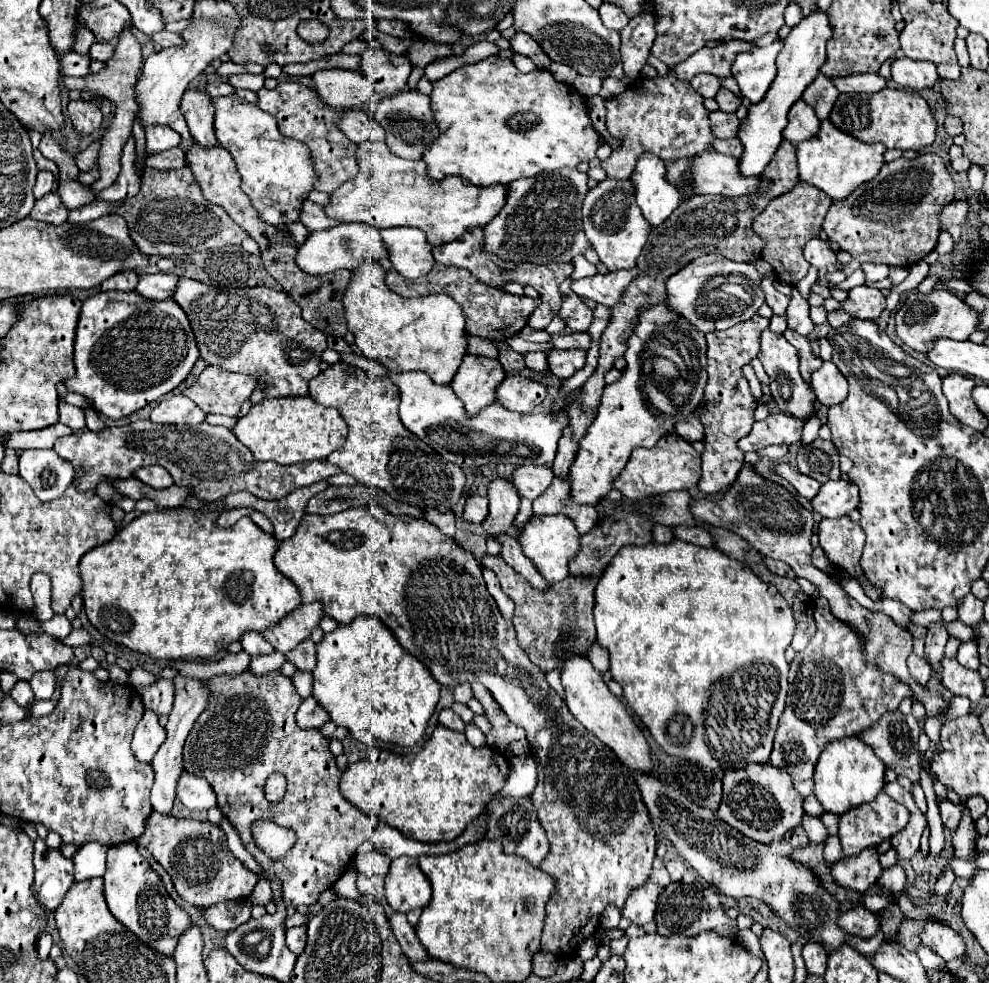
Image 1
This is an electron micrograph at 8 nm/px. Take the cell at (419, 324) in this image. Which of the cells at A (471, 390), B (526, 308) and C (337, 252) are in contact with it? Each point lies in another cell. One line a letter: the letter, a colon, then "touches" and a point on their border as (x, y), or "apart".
A: touches (457, 368)
B: touches (427, 295)
C: touches (364, 262)

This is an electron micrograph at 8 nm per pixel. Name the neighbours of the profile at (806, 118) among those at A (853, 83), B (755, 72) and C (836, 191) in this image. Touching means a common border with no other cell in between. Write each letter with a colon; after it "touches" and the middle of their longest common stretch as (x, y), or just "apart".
A: apart
B: apart
C: touches (812, 136)

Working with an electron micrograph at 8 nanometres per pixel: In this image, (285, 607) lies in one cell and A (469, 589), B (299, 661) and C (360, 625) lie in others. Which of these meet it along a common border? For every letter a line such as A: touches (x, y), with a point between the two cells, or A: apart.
A: touches (285, 575)
B: apart
C: apart

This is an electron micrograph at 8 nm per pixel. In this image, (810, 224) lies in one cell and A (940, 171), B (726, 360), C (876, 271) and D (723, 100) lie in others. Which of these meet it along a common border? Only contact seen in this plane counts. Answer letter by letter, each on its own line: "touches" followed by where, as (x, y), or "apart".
A: touches (826, 214)
B: apart
C: apart
D: apart

